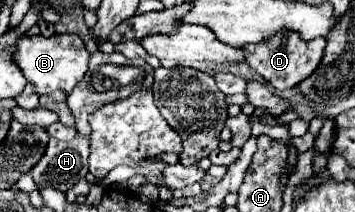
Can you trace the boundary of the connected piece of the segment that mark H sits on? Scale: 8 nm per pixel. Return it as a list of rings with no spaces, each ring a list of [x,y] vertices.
[[[75,137],[71,141],[49,139],[45,155],[31,169],[31,177],[37,183],[37,187],[69,191],[75,183],[85,179],[87,157],[89,141],[85,137]]]

